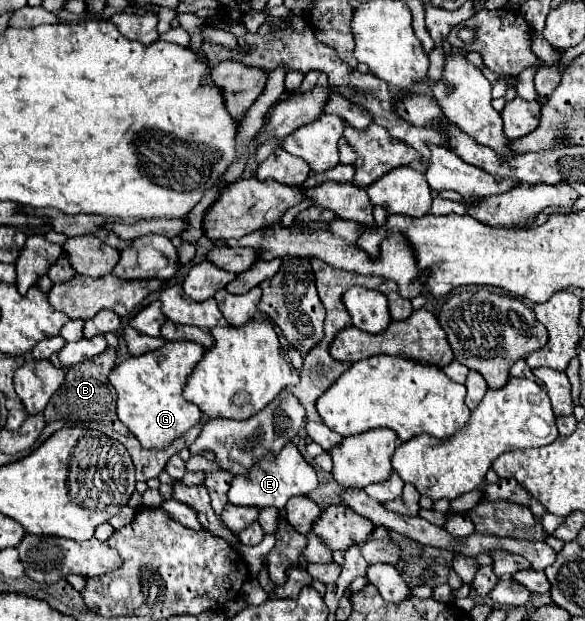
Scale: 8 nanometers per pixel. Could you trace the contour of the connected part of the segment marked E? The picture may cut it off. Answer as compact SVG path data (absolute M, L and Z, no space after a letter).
M289 442L277 456L265 456L257 462L257 466L247 476L235 476L231 488L227 492L229 504L235 506L255 506L255 508L285 508L287 500L293 496L307 496L311 490L317 488L317 474L299 454L297 446Z

